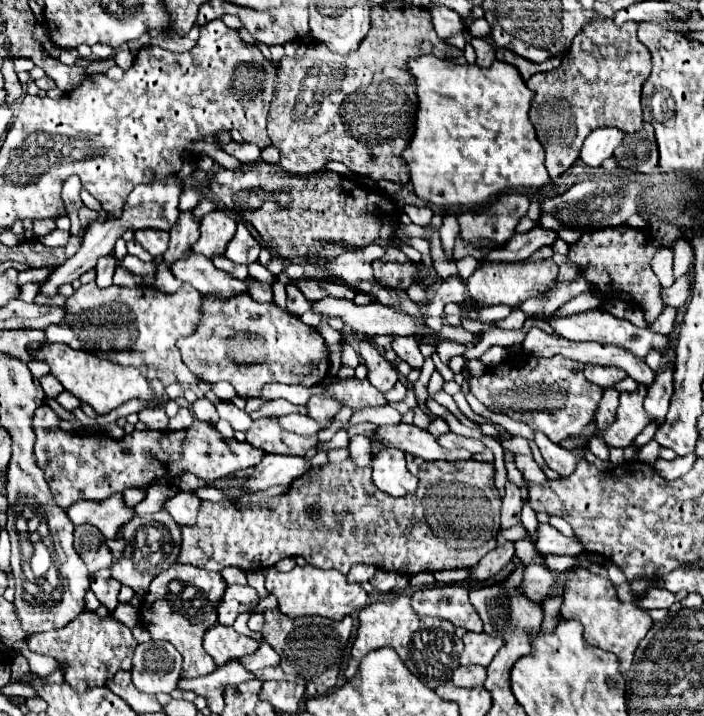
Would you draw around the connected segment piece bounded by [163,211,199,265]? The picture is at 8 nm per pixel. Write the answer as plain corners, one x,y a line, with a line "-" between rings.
191,211
181,213
179,221
169,231
169,235
171,235
169,251
163,255
163,259
165,259
167,265
171,265
173,261
181,259
183,253
199,239
199,219

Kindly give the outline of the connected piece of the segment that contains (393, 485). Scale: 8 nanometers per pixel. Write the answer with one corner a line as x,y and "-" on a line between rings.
381,449
373,457
371,469
373,469
373,475
371,475
373,483
377,485
377,489
385,491
387,495
405,497
407,493
417,489
419,479
407,471
403,451

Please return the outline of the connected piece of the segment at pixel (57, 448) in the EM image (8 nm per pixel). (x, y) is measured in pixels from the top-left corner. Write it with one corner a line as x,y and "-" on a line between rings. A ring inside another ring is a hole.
45,403
35,411
33,427
37,433
35,457
37,465
45,471
45,481
51,487
53,499
59,507
67,509
77,499
95,499
103,501
111,493
121,493
129,487
149,487
155,479
177,477
183,471
195,473
203,481
217,481
227,477
239,469
255,467
265,451
239,443
237,439
223,439
213,423
193,421
193,425
185,431
133,431
123,439
109,439
105,433
69,433
59,427
59,417
-
141,455
149,455
151,463
141,467

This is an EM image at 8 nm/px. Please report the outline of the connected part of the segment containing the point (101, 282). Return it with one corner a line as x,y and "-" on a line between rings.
105,255
105,259
99,259
97,263
97,285
99,287
109,287
113,283
113,273
117,267
117,259
113,255

